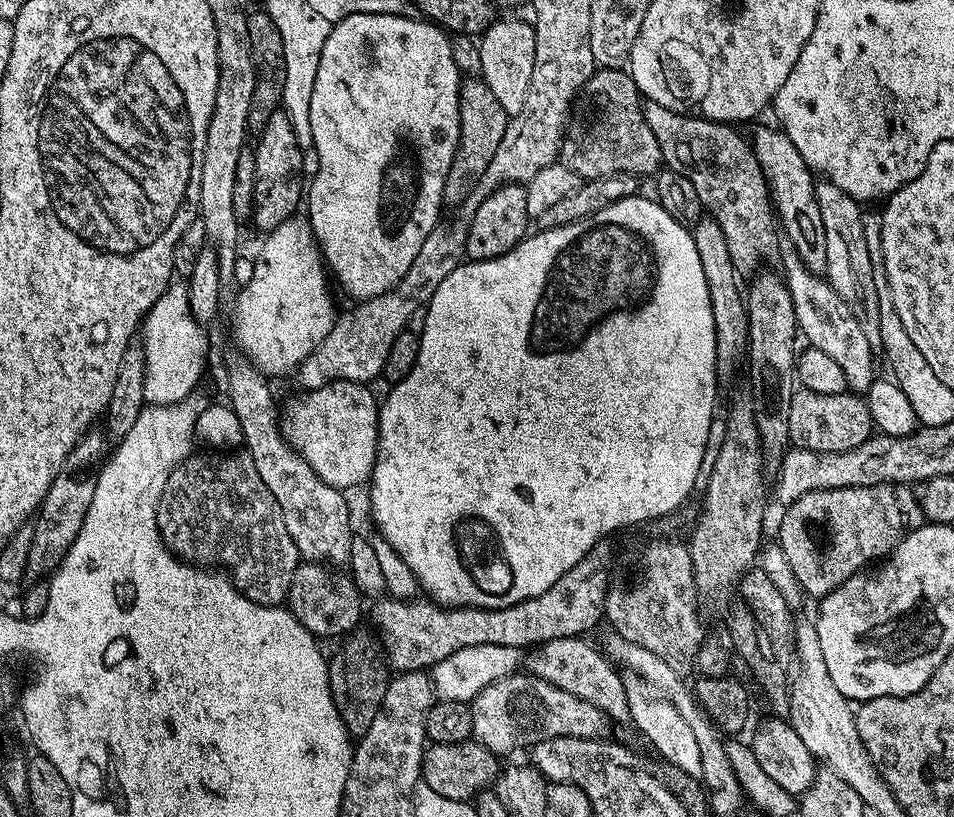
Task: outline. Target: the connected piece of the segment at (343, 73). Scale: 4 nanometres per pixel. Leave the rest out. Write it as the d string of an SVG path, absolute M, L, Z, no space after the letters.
M354 13L349 17L342 18L341 21L333 23L330 30L329 38L322 47L321 61L318 62L317 78L314 81L314 92L310 99L310 131L313 134L312 147L318 152L318 172L316 176L311 177L310 183L306 188L306 208L308 204L308 216L306 215L306 223L312 227L312 234L316 238L316 243L320 245L320 255L327 267L336 271L336 280L353 296L353 301L359 302L369 300L370 298L378 298L378 294L386 294L394 286L398 286L398 282L406 274L406 270L410 270L410 266L414 266L414 258L418 258L418 250L422 250L422 242L426 242L426 238L435 228L438 227L436 220L440 216L440 208L444 204L444 187L446 186L446 174L452 165L452 159L456 153L458 146L458 138L460 137L460 85L462 83L462 75L460 76L460 68L456 65L456 52L452 49L453 37L449 35L445 29L439 24L433 23L427 18L415 18L411 20L411 15L392 15L390 13Z

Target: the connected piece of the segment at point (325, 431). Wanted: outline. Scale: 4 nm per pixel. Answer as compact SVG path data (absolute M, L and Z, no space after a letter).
M333 380L331 384L314 388L303 393L301 400L296 400L286 408L286 435L288 444L298 452L303 460L330 486L341 490L356 488L359 484L367 485L372 478L378 450L378 426L380 409L378 396L371 392L367 383L355 384L349 380Z

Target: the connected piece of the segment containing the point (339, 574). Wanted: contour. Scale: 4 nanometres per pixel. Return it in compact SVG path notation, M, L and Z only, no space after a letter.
M301 562L293 576L286 599L287 607L302 626L317 638L340 636L344 638L357 627L360 620L362 597L347 571L323 562Z

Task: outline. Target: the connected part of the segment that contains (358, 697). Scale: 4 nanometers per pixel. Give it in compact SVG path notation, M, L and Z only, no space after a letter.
M356 630L343 641L344 644L336 653L331 653L328 661L328 677L330 678L330 694L334 698L334 706L346 726L348 735L359 738L370 730L370 722L374 722L374 714L378 714L381 704L386 698L390 665L384 654L384 645L380 643L375 631L360 632Z

